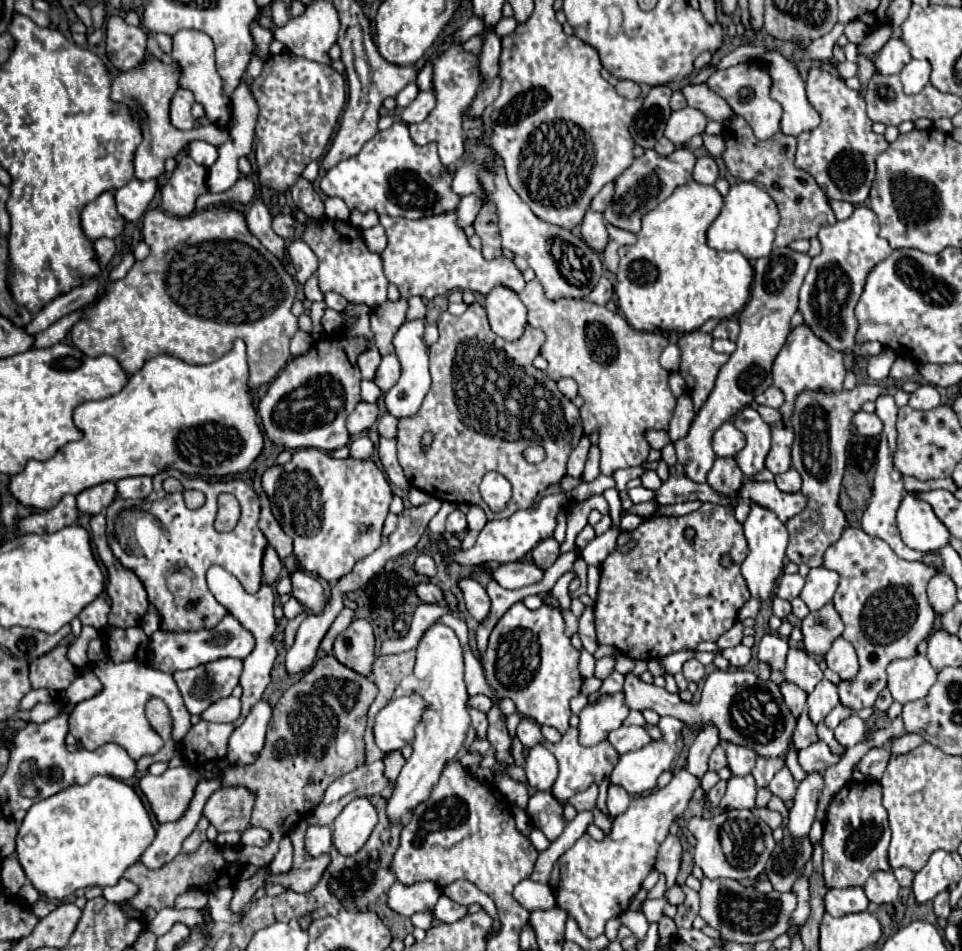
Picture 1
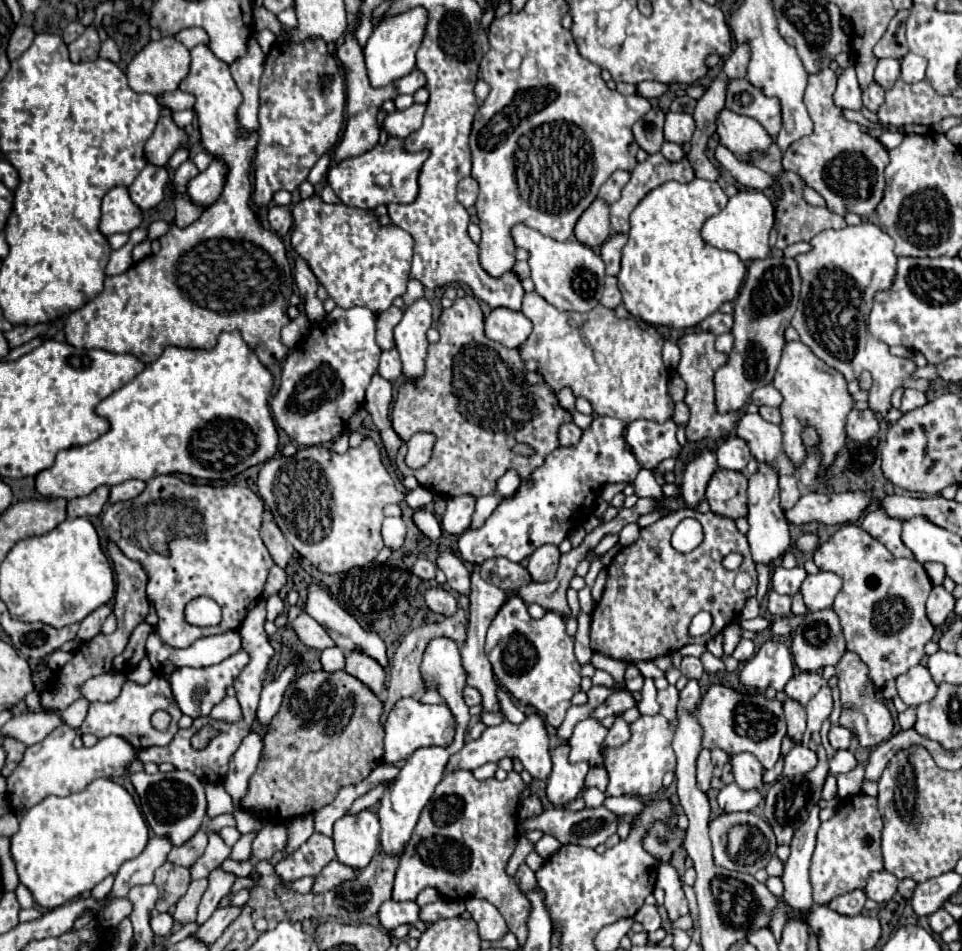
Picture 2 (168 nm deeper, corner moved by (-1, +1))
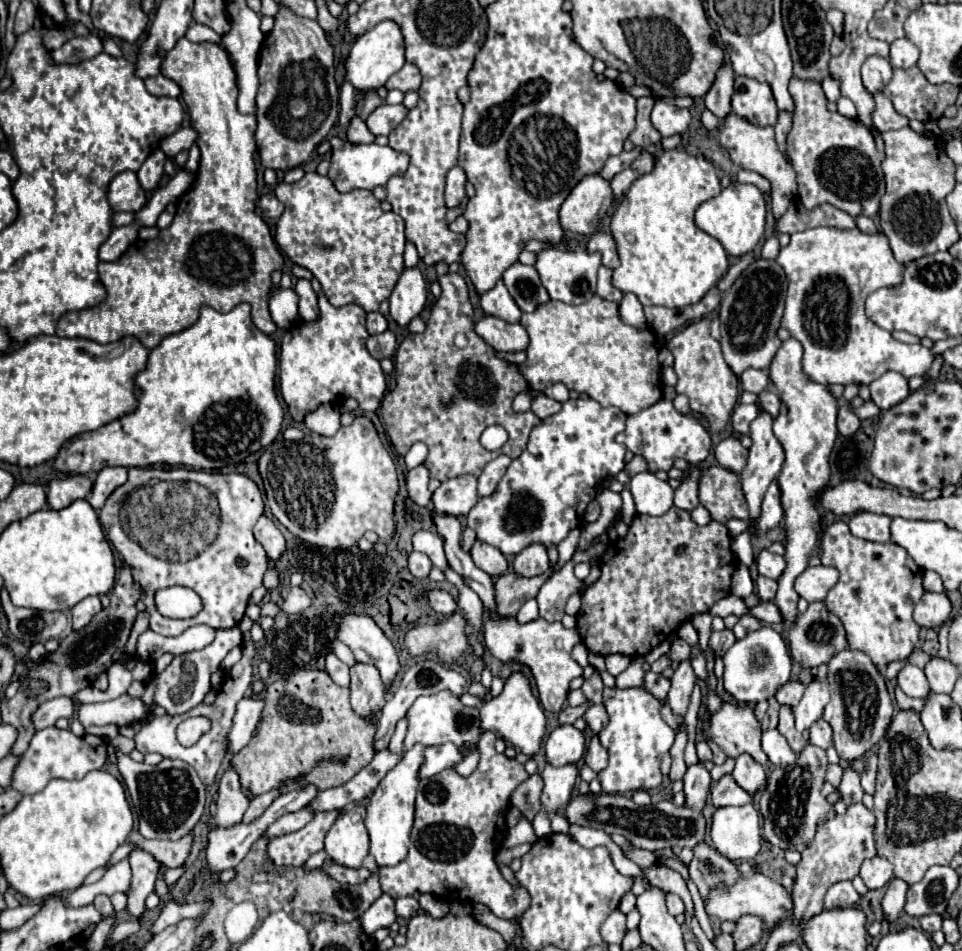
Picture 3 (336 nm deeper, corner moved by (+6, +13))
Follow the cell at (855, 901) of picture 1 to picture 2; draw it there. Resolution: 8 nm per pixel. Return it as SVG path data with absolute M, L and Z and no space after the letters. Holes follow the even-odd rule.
M853 890L853 892L847 892L847 894L833 898L827 906L843 916L857 916L857 914L861 914L865 900L867 900L867 896L863 890Z

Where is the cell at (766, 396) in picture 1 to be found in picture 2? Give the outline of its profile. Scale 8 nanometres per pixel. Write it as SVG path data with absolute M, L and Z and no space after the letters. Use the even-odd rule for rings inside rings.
M767 384L763 388L757 388L753 394L751 394L751 400L757 404L757 406L779 406L783 402L783 396L775 390L773 384Z

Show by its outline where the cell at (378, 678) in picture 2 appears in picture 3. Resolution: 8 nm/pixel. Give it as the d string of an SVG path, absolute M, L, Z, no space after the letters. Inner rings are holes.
M356 664L350 668L350 704L362 718L374 718L380 714L384 700L384 686L376 666Z

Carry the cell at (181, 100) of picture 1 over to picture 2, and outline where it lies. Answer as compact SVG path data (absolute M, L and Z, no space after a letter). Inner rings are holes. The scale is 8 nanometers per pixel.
M175 90L175 92L169 92L169 94L157 96L157 98L159 98L161 104L169 106L173 112L193 108L193 104L195 104L195 96L191 96L189 92L183 92L183 90Z

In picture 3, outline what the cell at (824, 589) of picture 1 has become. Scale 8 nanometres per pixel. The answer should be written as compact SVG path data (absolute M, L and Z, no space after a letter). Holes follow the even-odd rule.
M808 566L796 578L796 592L808 602L820 602L828 594L828 590L836 584L838 572L828 566Z

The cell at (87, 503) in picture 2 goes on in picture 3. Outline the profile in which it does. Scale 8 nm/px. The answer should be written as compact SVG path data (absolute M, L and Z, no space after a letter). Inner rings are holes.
M66 476L66 478L54 478L48 482L48 506L52 510L62 510L74 500L86 498L92 490L92 482L84 476Z

